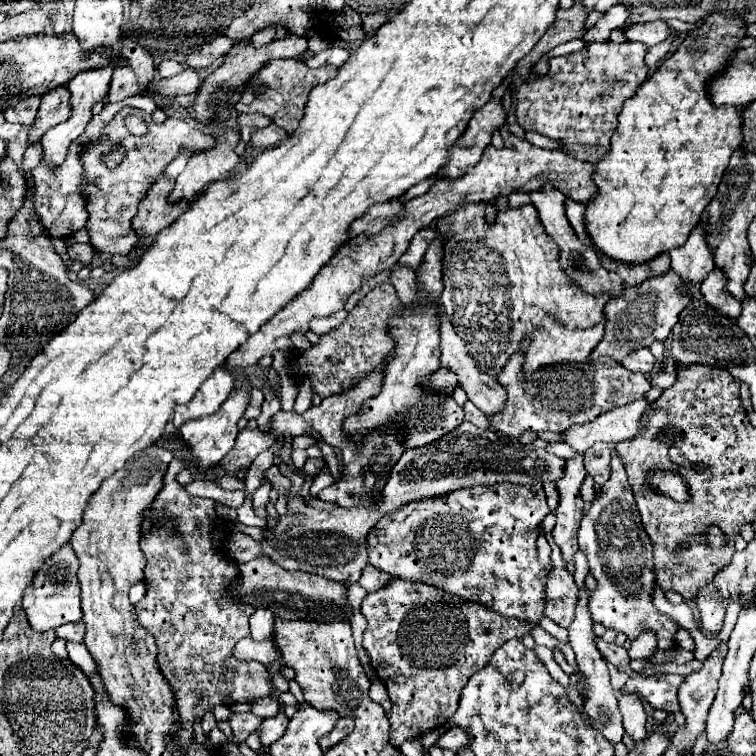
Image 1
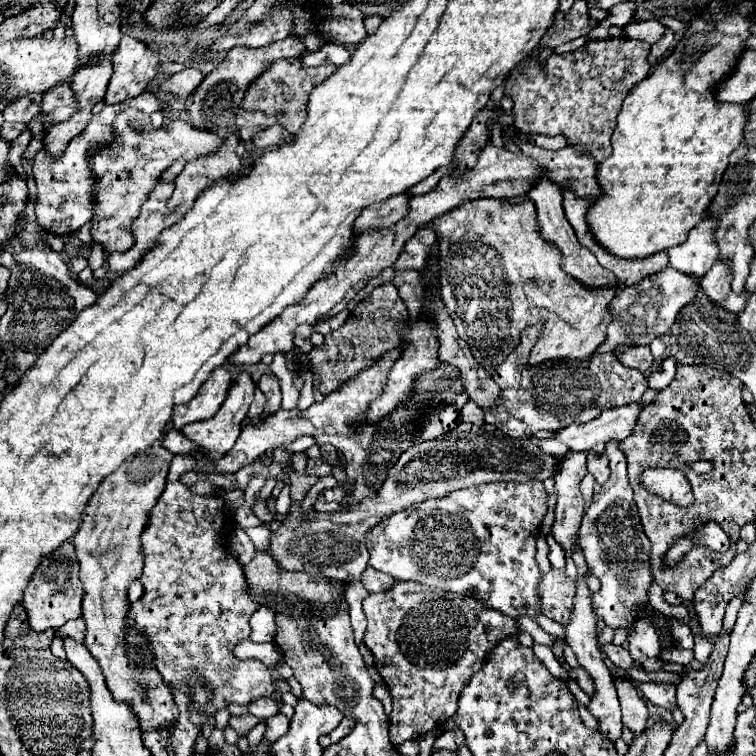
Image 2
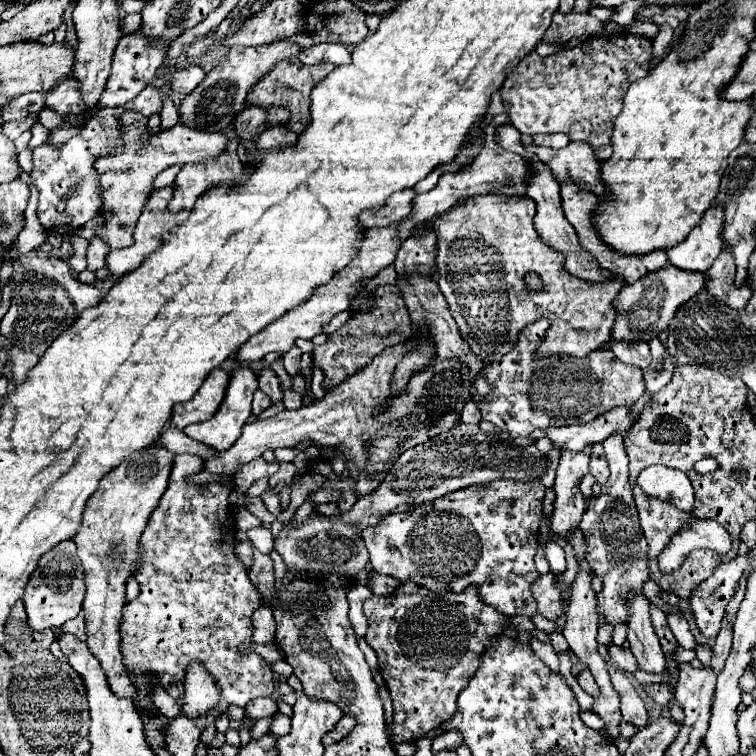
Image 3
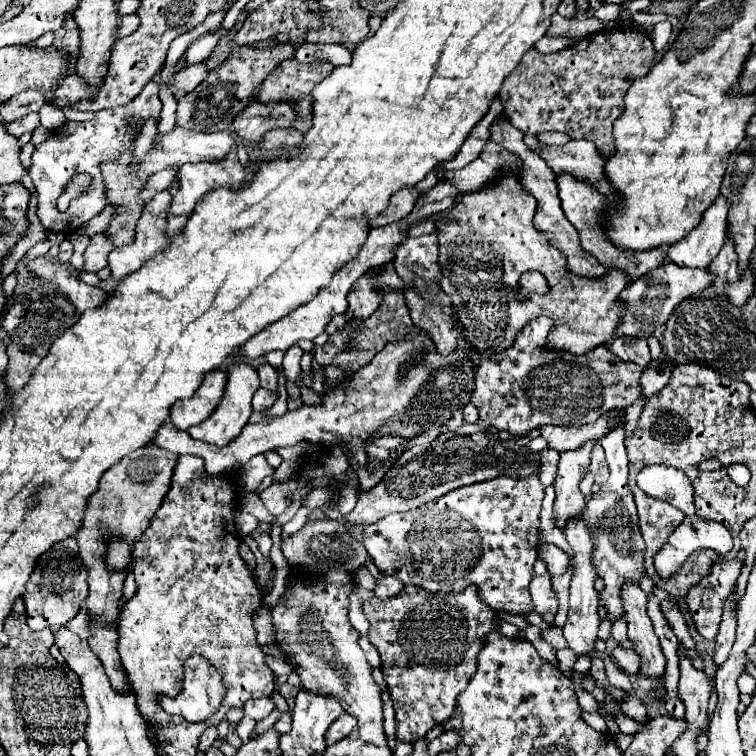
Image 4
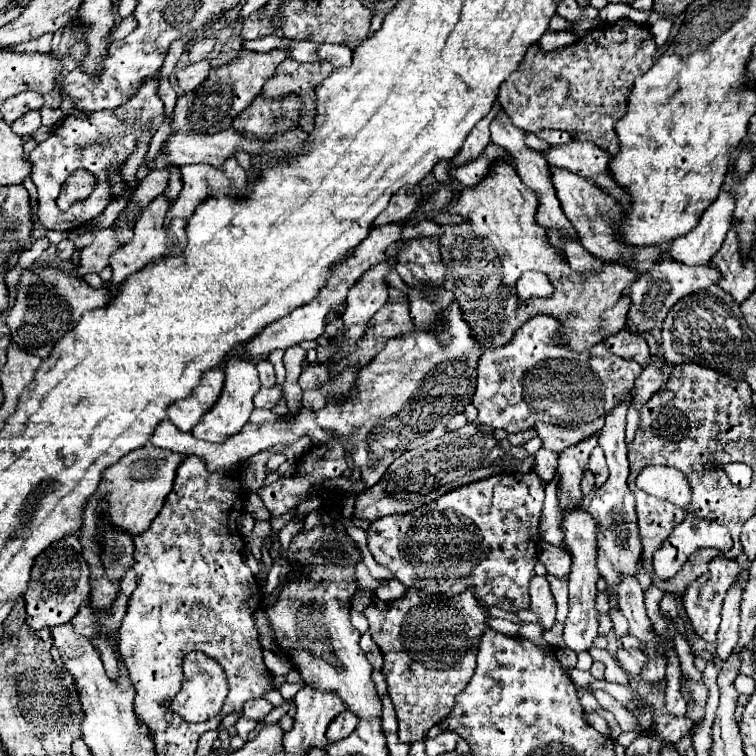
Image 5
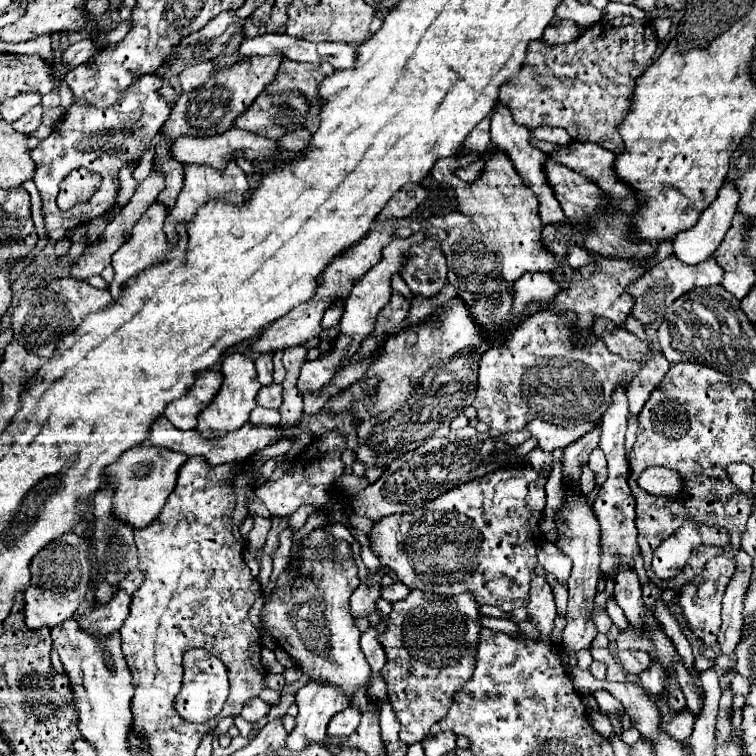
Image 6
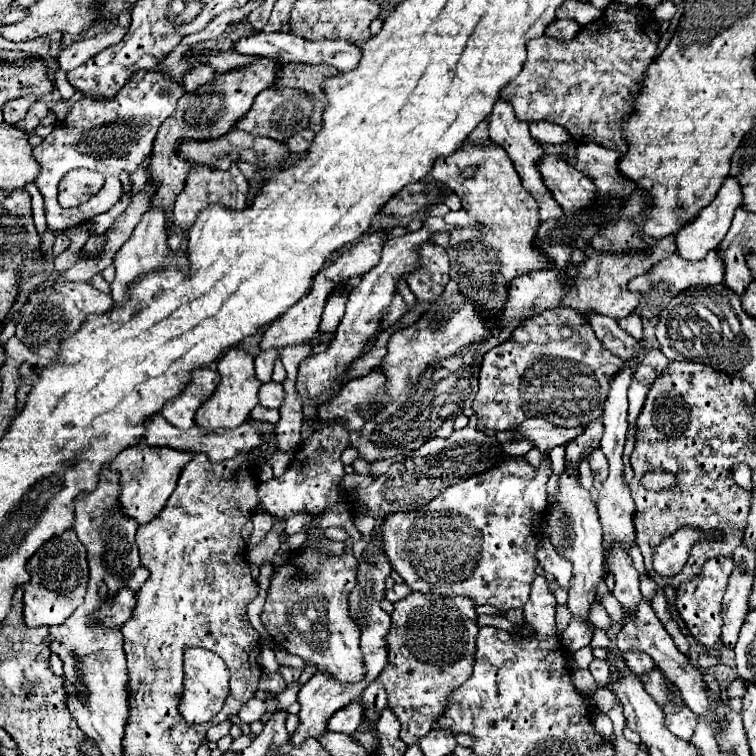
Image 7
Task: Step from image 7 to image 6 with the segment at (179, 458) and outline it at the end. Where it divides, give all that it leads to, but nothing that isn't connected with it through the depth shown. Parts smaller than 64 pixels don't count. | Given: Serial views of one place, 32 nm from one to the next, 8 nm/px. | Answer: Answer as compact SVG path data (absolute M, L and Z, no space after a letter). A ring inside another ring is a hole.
M148 444L124 452L114 464L110 464L104 470L104 480L102 480L102 488L104 486L114 488L112 514L116 514L116 518L124 520L126 524L134 524L134 530L152 524L152 520L160 514L162 506L166 504L166 498L170 496L172 488L176 486L176 476L184 460L188 460L188 456L178 452L168 452L162 448L152 448ZM142 466L148 466L146 476L140 476L138 472Z

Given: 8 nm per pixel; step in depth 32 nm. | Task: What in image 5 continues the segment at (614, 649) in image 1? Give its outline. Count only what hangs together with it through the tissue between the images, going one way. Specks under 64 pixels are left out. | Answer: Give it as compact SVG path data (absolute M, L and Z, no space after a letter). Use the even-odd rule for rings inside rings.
M616 650L616 660L620 662L620 666L628 672L628 674L632 674L632 676L636 676L636 674L640 674L640 670L644 668L644 664L646 664L646 656L640 652L640 650Z

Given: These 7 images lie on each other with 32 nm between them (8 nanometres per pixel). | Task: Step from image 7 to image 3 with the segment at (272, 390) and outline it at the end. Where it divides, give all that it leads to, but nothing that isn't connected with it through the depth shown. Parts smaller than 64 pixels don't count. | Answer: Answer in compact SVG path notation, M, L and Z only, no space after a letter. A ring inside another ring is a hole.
M256 390L254 392L254 402L252 402L252 416L258 416L268 406L270 406L270 398L262 390Z

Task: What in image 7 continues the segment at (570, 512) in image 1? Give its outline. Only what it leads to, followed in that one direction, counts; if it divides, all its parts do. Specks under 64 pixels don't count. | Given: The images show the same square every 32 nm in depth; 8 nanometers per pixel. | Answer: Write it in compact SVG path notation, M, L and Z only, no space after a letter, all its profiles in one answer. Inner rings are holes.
M598 418L590 422L584 434L580 434L566 446L566 460L572 460L572 464L580 464L582 458L586 458L594 448L598 448L600 436L602 436L602 420Z

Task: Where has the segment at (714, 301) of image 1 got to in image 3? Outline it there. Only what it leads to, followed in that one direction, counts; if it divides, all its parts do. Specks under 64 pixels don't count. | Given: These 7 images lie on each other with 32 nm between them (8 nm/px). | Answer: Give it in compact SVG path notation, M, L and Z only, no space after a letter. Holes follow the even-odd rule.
M728 250L720 252L720 256L712 264L712 268L706 272L706 286L704 288L716 300L722 300L732 310L742 310L748 304L752 290L748 288L748 284L742 284L742 288L736 288L734 286L734 272L736 272L736 266L734 266L730 252Z

